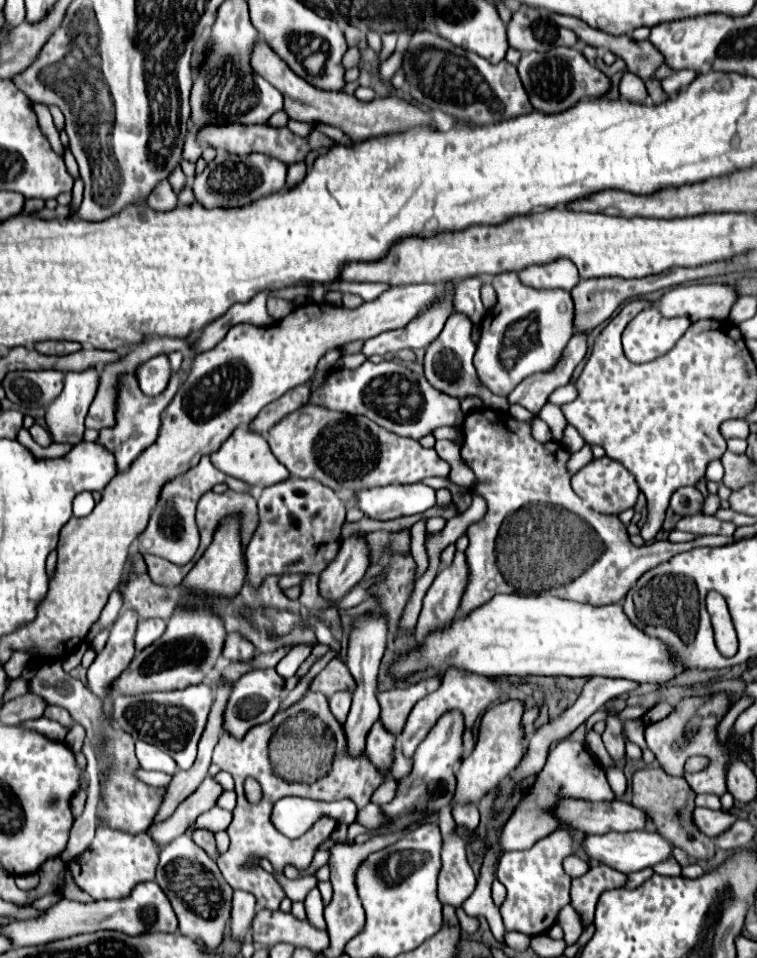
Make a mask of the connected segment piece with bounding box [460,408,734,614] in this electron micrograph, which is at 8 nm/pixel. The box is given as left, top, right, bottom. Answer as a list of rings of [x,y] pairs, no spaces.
[[[492,408],[472,412],[470,416],[466,416],[462,428],[462,458],[470,464],[470,468],[480,480],[474,492],[482,494],[488,502],[486,516],[480,522],[468,526],[466,532],[470,538],[470,546],[466,550],[470,580],[460,604],[464,614],[472,612],[474,608],[480,608],[494,594],[502,592],[524,596],[550,592],[554,596],[586,602],[592,606],[620,602],[632,588],[632,584],[642,576],[642,572],[648,572],[648,568],[654,568],[656,564],[698,546],[718,547],[734,541],[733,537],[728,536],[702,536],[684,544],[656,540],[644,544],[644,548],[634,548],[628,538],[626,526],[618,520],[618,516],[600,516],[598,512],[592,512],[592,508],[588,508],[588,504],[584,504],[584,500],[574,494],[570,486],[570,474],[566,470],[570,452],[562,444],[536,442],[530,434],[530,422],[518,422],[510,414],[500,414]]]

